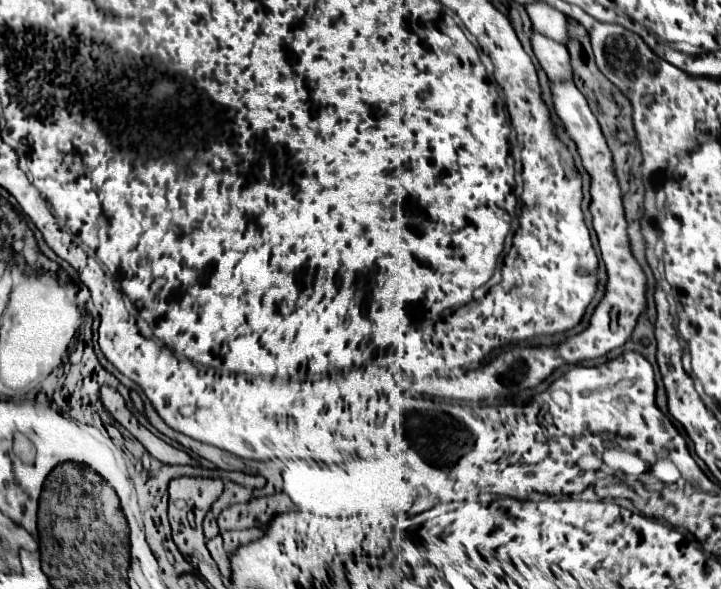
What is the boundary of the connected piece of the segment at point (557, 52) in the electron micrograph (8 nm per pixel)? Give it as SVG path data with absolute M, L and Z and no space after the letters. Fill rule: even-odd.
M534 30L530 36L534 56L538 58L540 66L552 80L572 80L572 68L570 68L570 56L566 48L550 38L544 38Z

